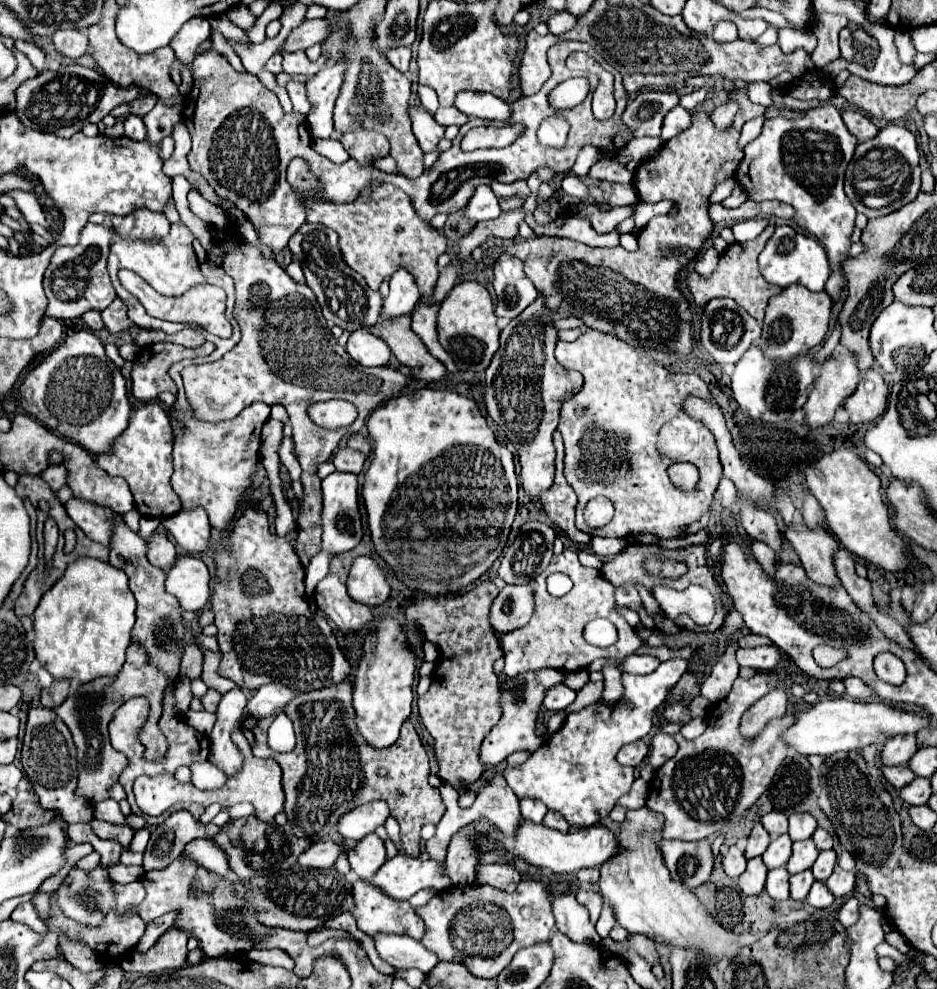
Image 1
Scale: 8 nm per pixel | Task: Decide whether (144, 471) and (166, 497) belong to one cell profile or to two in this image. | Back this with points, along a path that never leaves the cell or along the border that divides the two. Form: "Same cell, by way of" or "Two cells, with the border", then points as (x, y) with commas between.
Same cell, by way of (153, 499)

